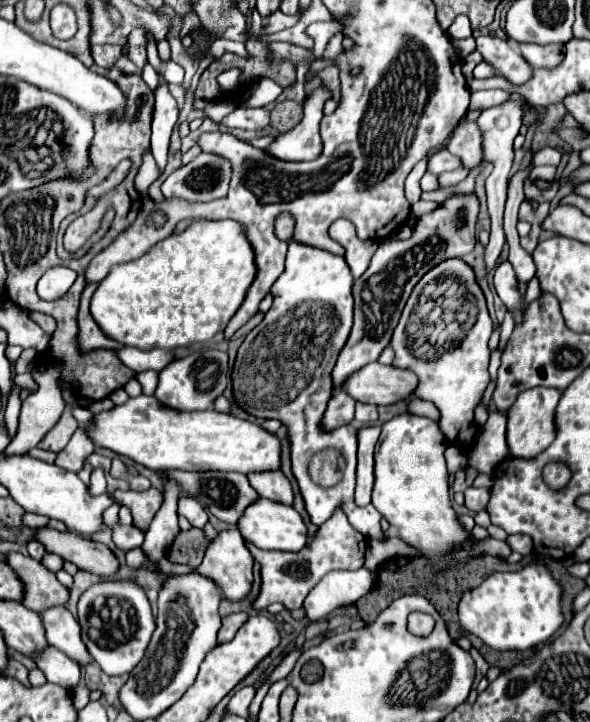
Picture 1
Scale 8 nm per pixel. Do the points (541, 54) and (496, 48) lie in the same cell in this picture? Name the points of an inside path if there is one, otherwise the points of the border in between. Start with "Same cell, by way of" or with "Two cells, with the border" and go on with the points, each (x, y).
Two cells, with the border (515, 47), (517, 50), (519, 50), (520, 55), (522, 55), (522, 57), (524, 57), (524, 59), (533, 68)

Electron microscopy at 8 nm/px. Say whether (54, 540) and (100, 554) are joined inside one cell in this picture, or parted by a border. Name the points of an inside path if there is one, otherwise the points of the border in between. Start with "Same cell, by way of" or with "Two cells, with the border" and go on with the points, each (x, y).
Same cell, by way of (77, 547)

